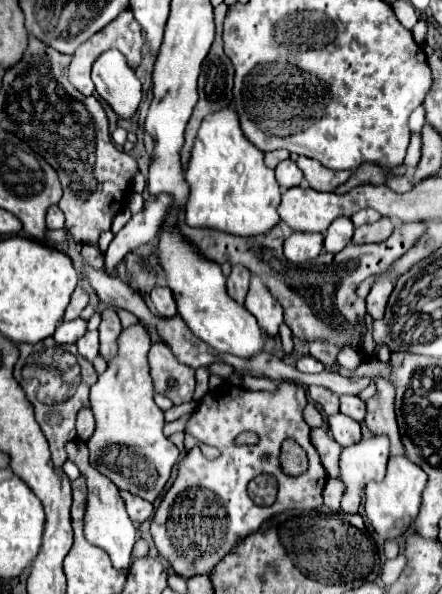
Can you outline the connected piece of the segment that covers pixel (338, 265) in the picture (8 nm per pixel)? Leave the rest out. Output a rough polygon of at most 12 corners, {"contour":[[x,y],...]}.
{"contour":[[282,230],[216,234],[216,256],[260,276],[300,340],[354,348],[356,288],[424,234],[324,252],[308,270],[284,258]]}

